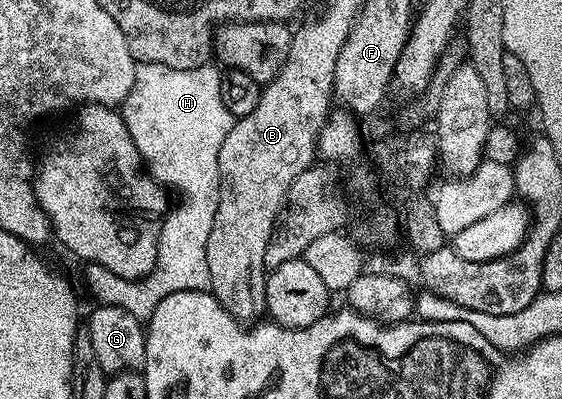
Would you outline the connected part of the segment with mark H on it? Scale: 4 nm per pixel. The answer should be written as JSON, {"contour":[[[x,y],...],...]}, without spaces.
{"contour":[[[138,64],[135,83],[123,102],[125,126],[149,176],[158,185],[178,189],[185,196],[185,202],[178,209],[177,206],[170,208],[165,214],[159,235],[157,266],[148,277],[128,281],[102,265],[84,266],[94,302],[123,307],[142,323],[148,322],[157,304],[167,295],[208,290],[211,283],[207,271],[207,238],[211,236],[211,227],[215,227],[215,211],[219,211],[219,151],[235,120],[223,103],[223,73],[215,65],[172,69]]]}

